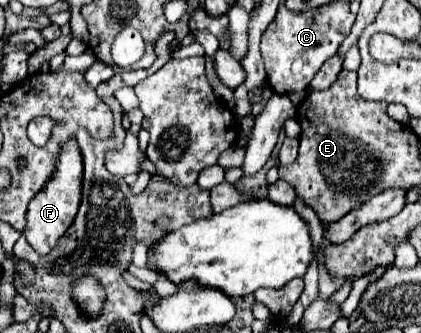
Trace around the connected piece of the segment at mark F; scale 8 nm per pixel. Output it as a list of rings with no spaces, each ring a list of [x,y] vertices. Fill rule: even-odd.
[[[69,138],[67,142],[63,142],[63,146],[59,150],[57,166],[55,166],[49,182],[43,186],[41,192],[37,192],[33,196],[33,200],[29,202],[29,208],[27,208],[27,228],[25,228],[23,236],[39,254],[49,254],[53,250],[53,246],[59,242],[59,238],[63,236],[63,232],[67,230],[67,226],[71,226],[71,222],[79,210],[79,202],[81,202],[81,180],[83,180],[81,150],[77,146],[77,140]]]

